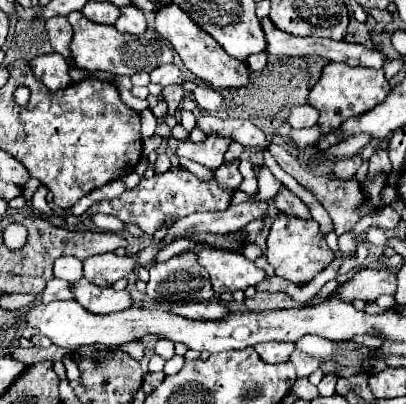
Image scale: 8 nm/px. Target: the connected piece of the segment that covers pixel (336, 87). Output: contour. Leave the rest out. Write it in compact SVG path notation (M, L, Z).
M328 62L320 72L320 80L312 86L310 96L308 96L308 104L318 108L318 112L320 112L318 124L320 124L324 140L318 144L318 152L324 152L326 148L340 142L336 136L328 136L328 134L332 134L332 130L338 128L346 118L368 112L376 104L384 102L384 98L388 94L390 94L390 84L384 78L382 70L372 70L372 68L364 68L364 66L352 68L342 62Z

